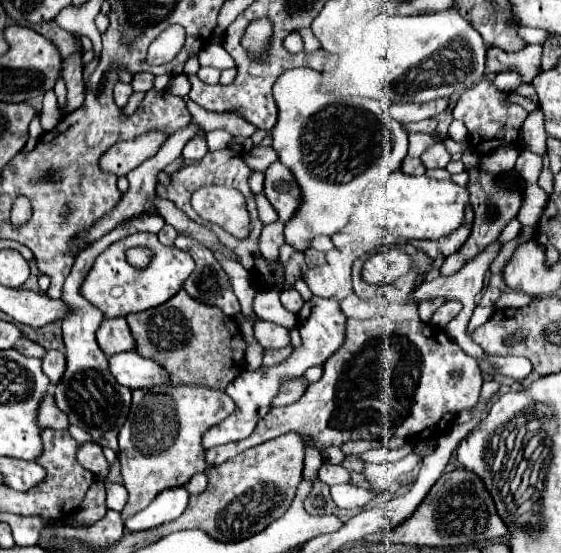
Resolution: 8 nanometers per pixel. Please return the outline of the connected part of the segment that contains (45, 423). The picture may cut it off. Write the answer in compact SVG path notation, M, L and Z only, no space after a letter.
M51 392L45 394L45 398L43 398L43 402L41 402L37 414L39 414L39 416L37 416L37 422L39 422L41 428L57 428L57 430L59 430L59 428L67 428L67 426L69 426L67 416L57 410Z

